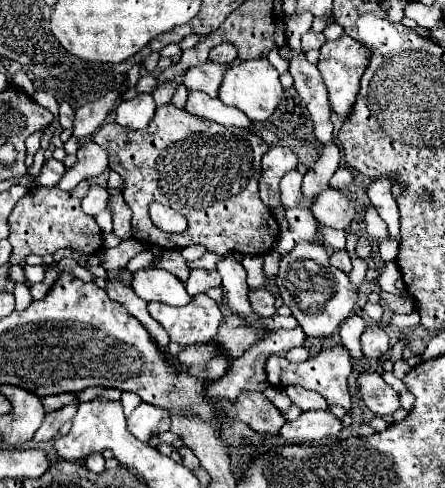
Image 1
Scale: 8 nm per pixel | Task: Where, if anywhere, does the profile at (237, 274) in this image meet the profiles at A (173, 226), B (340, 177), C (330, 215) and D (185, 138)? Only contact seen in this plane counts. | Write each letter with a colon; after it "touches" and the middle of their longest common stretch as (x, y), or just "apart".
A: apart
B: apart
C: apart
D: touches (232, 253)

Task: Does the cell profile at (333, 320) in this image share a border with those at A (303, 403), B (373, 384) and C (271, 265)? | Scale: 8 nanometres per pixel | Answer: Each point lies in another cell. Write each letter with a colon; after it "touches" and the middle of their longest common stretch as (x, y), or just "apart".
A: apart
B: apart
C: touches (278, 267)

